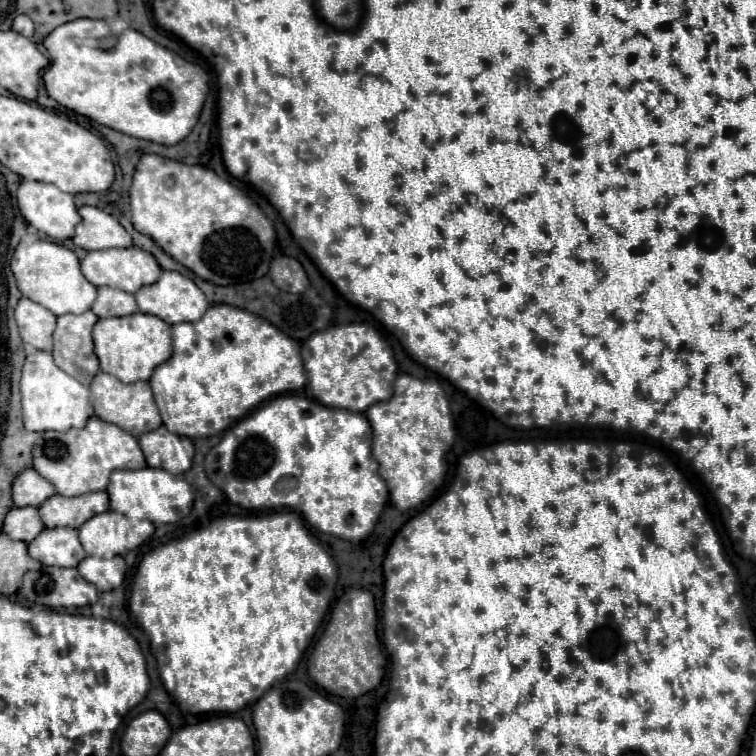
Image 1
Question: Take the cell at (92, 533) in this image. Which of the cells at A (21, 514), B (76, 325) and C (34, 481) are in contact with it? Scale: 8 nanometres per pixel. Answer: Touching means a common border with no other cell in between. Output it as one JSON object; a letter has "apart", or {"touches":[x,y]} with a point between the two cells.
{"A":"apart","B":"apart","C":"apart"}

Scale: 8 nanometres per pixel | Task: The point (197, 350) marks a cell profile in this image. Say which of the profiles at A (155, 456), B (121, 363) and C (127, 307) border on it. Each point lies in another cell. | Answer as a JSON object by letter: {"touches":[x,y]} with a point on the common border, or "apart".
{"A":{"touches":[175,433]},"B":{"touches":[169,355]},"C":"apart"}

